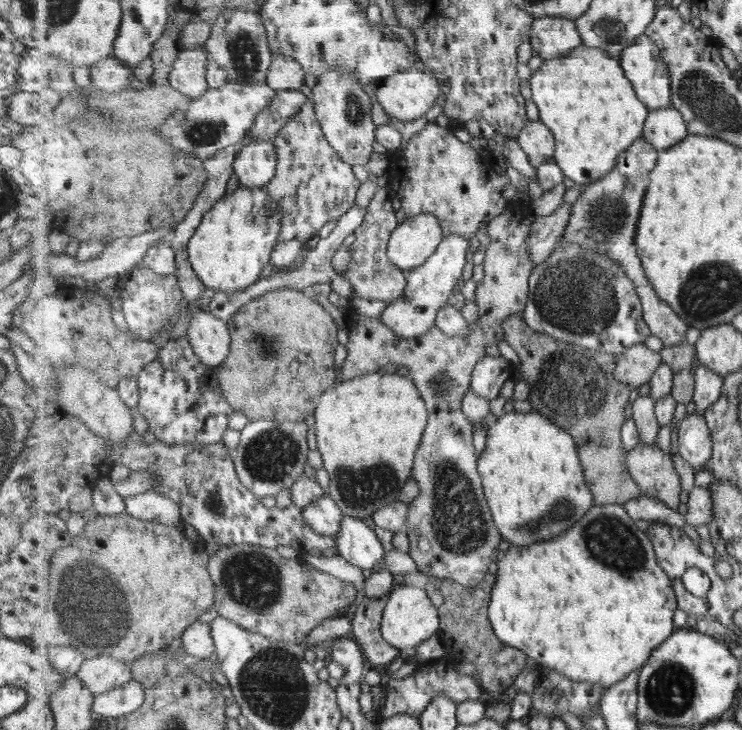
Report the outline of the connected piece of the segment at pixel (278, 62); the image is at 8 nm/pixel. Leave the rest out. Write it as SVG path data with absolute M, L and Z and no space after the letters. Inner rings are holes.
M283 54L273 55L273 64L269 70L267 83L276 92L281 90L301 90L305 84L305 70L293 57Z

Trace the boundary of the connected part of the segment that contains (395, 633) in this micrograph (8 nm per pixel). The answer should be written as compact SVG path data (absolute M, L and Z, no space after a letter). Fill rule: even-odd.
M392 586L387 597L388 606L384 611L381 632L386 642L403 652L415 650L430 640L439 630L439 608L431 602L429 594L415 586Z

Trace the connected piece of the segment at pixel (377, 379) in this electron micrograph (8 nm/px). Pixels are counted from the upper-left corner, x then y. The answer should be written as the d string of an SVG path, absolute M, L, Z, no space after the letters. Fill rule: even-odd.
M367 374L355 380L345 379L337 385L337 388L326 390L318 400L316 406L316 419L313 425L313 435L315 443L322 458L322 465L329 474L329 495L337 501L339 508L347 516L364 519L369 521L373 513L376 513L380 508L387 505L392 505L399 500L401 488L404 488L405 483L412 477L412 472L415 464L415 457L420 448L422 438L424 437L425 429L428 425L429 410L425 399L421 396L417 385L403 376L397 374Z

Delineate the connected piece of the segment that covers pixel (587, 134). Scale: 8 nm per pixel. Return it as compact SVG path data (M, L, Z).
M582 44L564 57L543 61L532 73L529 82L532 99L540 111L539 121L549 126L557 138L557 150L553 160L561 168L564 176L576 184L586 186L610 174L616 169L620 155L643 137L644 125L648 121L650 111L638 98L633 83L625 74L620 61L606 50Z

